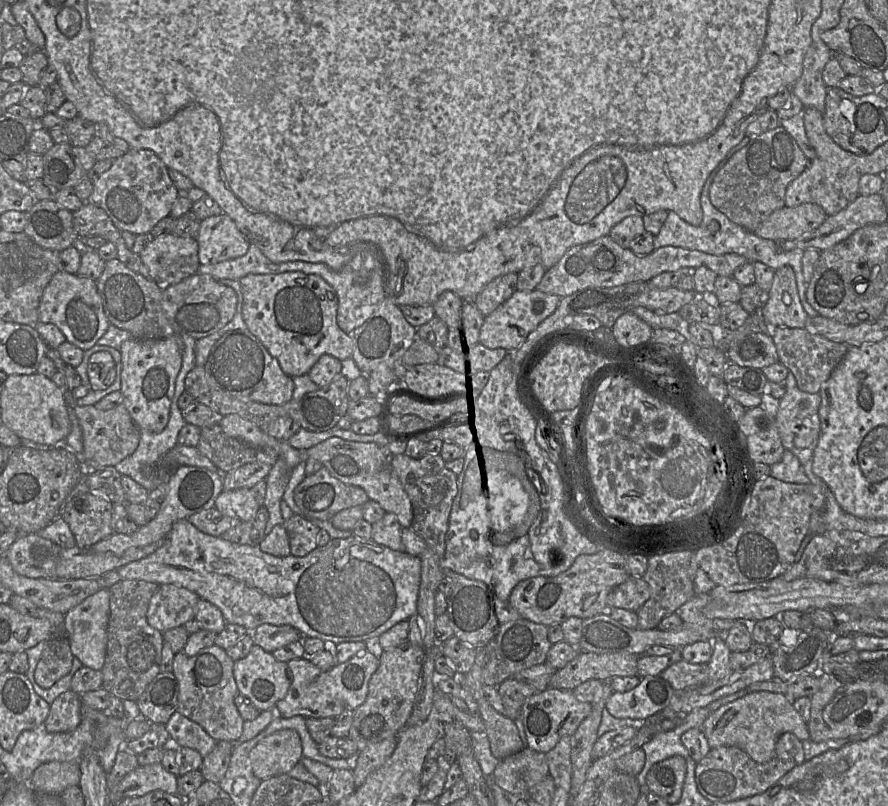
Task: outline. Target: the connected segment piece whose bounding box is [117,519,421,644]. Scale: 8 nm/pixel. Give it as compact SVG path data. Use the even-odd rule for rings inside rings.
M182 519L174 523L167 537L152 554L140 560L130 562L118 568L117 571L122 580L144 580L154 582L158 585L173 584L182 586L196 593L200 599L207 600L219 608L226 623L243 626L248 631L253 631L261 624L289 625L298 630L302 637L315 637L324 642L339 644L342 642L365 642L371 638L378 638L397 623L405 620L408 621L412 615L417 614L416 604L420 585L421 561L419 557L412 556L404 551L395 551L377 544L371 539L366 540L355 535L347 538L330 539L326 545L317 546L303 557L296 557L292 554L285 557L277 557L263 552L258 546L237 544L221 537L203 533L187 519Z

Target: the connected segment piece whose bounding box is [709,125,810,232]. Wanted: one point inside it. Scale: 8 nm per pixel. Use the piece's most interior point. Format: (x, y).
(750, 183)

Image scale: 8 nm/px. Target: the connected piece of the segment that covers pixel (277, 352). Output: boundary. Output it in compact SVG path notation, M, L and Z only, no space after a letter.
M303 272L249 274L239 280L242 316L247 330L256 336L289 377L307 375L322 355L342 361L352 357L353 340L337 325L337 295L320 276Z

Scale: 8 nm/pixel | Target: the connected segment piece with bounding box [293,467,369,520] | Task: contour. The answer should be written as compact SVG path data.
M325 467L306 476L294 489L293 498L304 516L320 520L331 520L341 510L369 500L362 488L340 482Z

